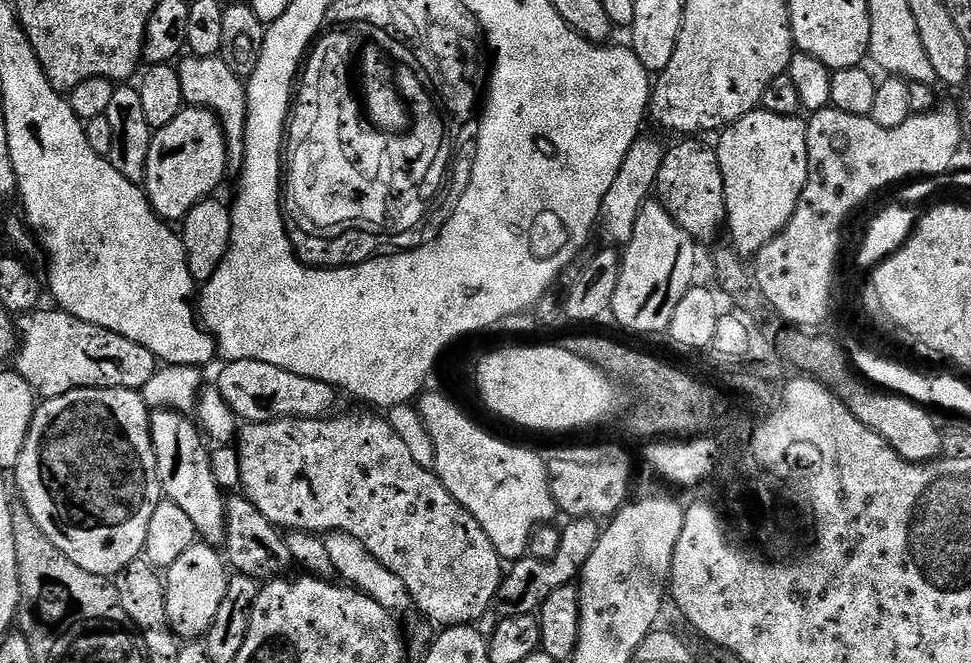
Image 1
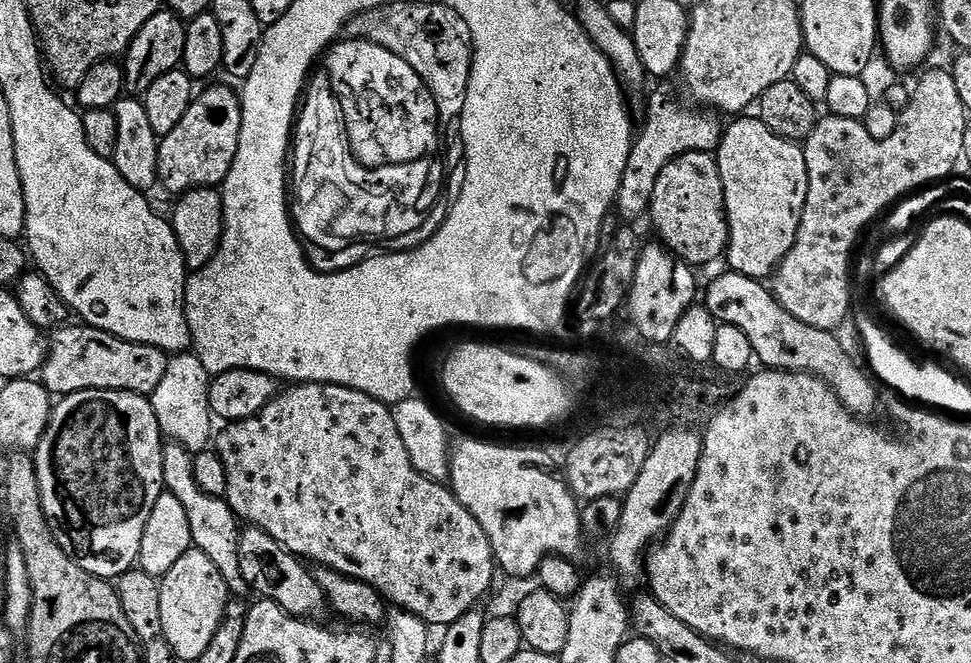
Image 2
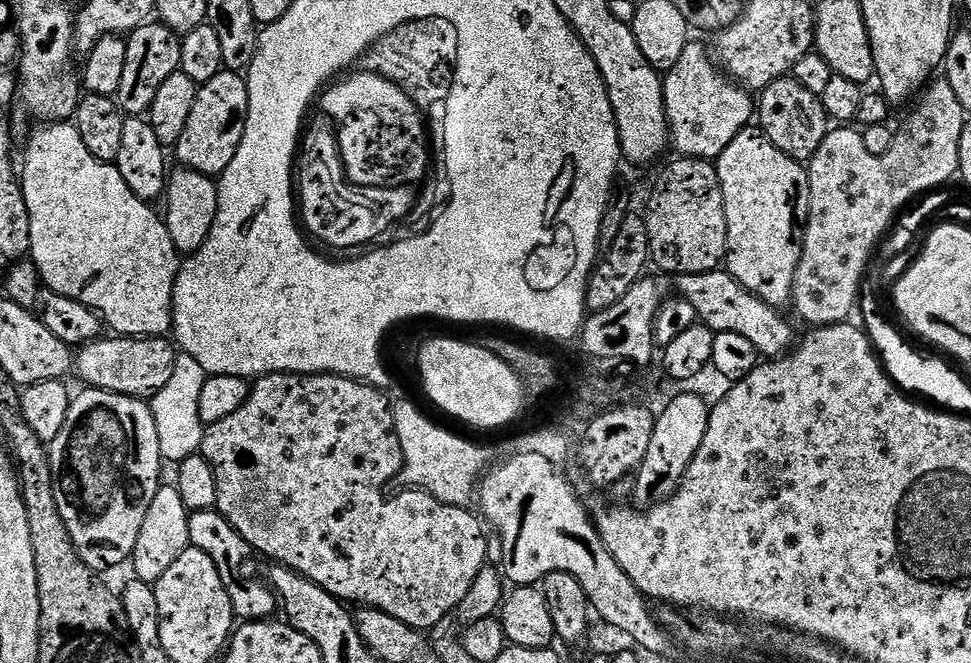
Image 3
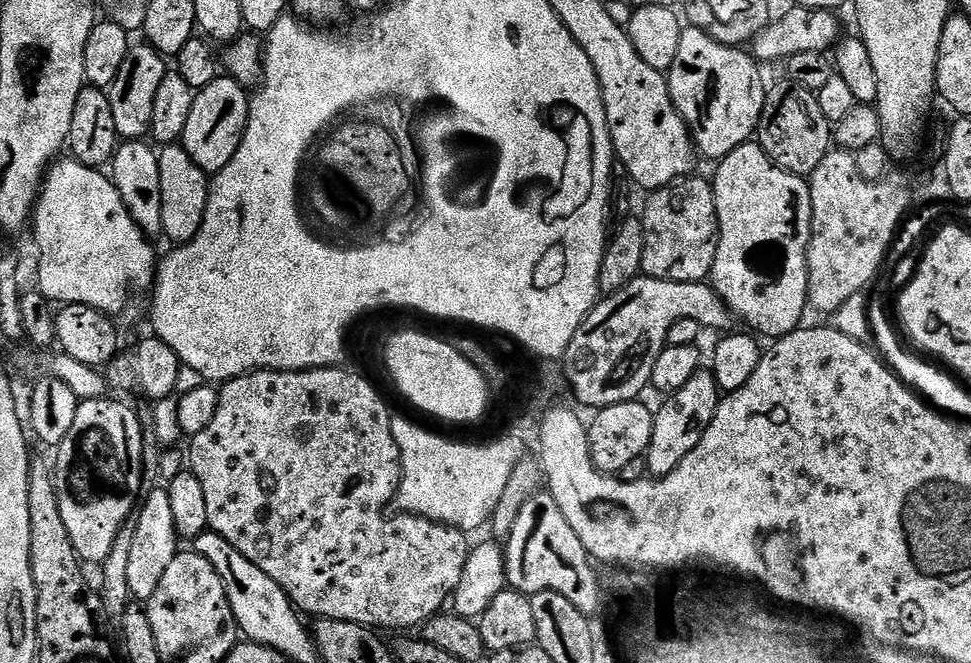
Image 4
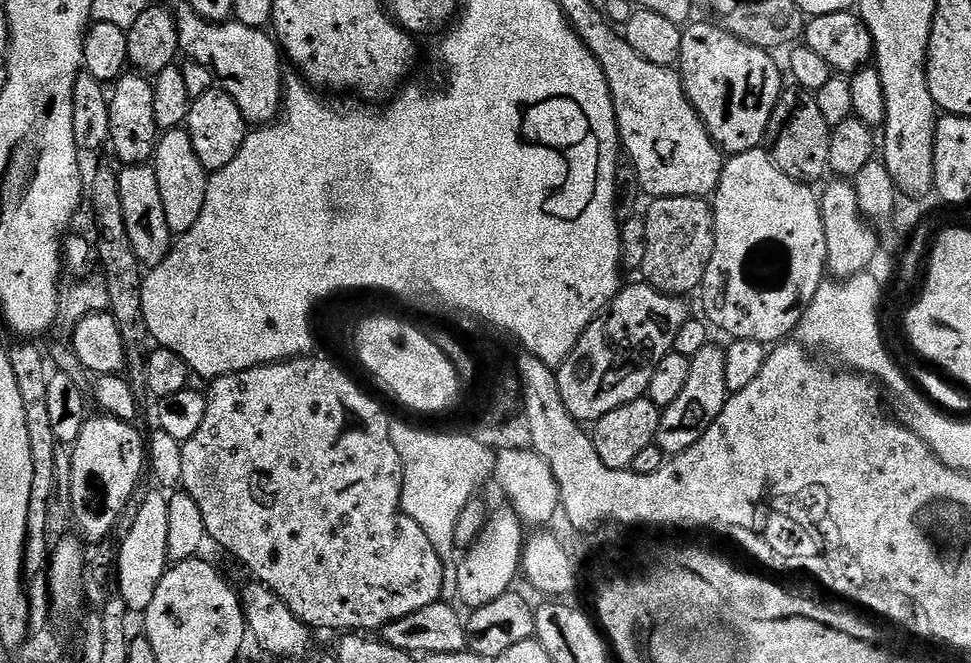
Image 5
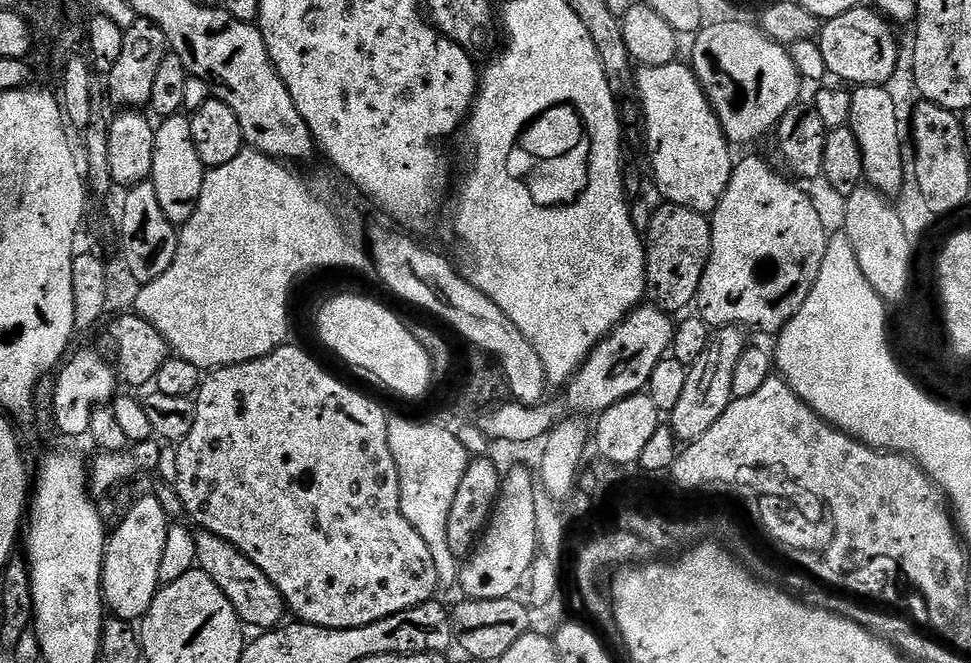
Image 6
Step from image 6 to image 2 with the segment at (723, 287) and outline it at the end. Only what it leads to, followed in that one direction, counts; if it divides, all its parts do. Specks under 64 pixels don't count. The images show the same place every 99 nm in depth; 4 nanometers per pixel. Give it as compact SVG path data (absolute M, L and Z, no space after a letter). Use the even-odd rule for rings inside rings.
M736 118L732 125L723 129L720 147L714 155L722 174L724 201L728 215L727 267L733 272L764 282L779 268L798 238L798 226L802 222L802 210L808 193L808 163L803 147L797 141L787 140L774 134L759 118Z

